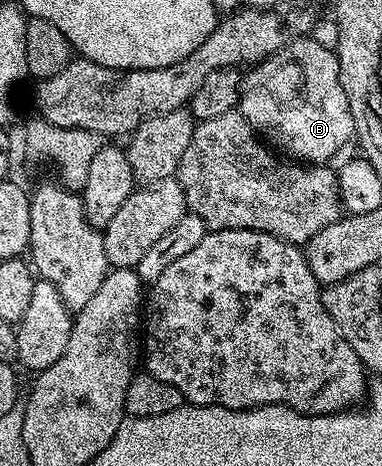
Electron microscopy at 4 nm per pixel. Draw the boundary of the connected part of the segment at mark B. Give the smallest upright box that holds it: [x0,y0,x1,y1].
[238,36,356,164]

